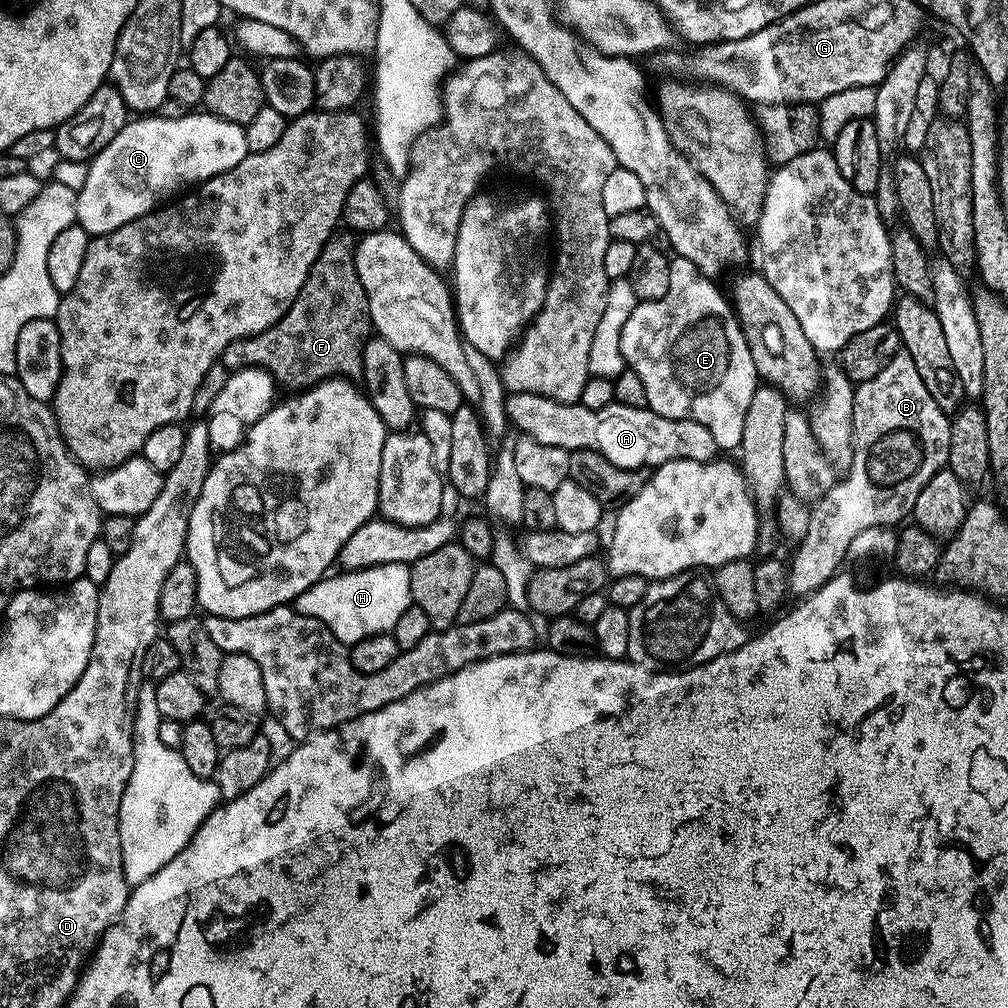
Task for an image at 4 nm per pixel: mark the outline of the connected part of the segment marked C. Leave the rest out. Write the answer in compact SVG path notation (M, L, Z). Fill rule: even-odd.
M192 110L178 118L148 114L143 118L129 119L110 146L103 148L88 164L85 185L76 193L76 223L88 231L89 237L118 230L118 226L126 226L126 222L153 211L165 198L175 197L189 186L199 186L205 180L238 166L248 154L244 128L217 116L209 116L204 110Z

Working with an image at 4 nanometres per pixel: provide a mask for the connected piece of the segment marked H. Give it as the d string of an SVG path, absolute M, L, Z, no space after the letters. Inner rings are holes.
M383 564L337 573L337 576L325 575L324 579L310 586L310 590L296 599L294 607L304 616L325 624L334 638L345 646L357 644L362 638L379 632L391 632L402 612L412 604L412 570L407 564Z

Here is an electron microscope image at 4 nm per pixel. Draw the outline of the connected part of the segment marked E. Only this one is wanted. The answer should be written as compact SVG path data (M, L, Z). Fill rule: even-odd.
M681 256L670 259L670 290L666 290L666 294L662 294L662 298L657 300L642 300L637 303L634 314L630 314L630 318L626 318L626 326L622 326L620 345L625 365L632 368L634 374L638 374L638 378L642 378L642 387L646 390L646 402L649 410L660 414L662 418L692 419L694 422L701 423L710 430L714 436L714 442L717 443L720 450L726 450L726 448L736 450L739 449L742 442L742 426L746 422L746 410L750 407L750 398L754 398L754 390L758 387L758 377L754 358L750 358L750 346L746 342L744 331L740 329L740 322L736 318L729 297L725 293L724 296L720 293L720 288L716 283L717 281L713 277L706 276L702 270L698 270L698 266L694 266L694 262Z

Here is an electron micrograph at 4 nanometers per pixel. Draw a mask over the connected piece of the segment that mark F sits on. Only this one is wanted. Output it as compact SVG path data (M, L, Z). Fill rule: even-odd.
M334 234L326 242L326 246L322 250L320 257L314 262L314 266L310 270L310 274L306 278L306 282L302 286L302 290L298 294L298 298L290 306L290 310L283 316L278 323L274 326L270 326L267 330L267 339L277 340L280 344L256 344L260 342L249 342L248 340L235 340L230 342L230 346L226 346L226 350L220 355L219 363L224 364L229 370L235 370L238 368L267 368L268 372L276 380L277 385L281 389L292 388L288 390L303 390L305 388L311 388L314 384L319 384L322 380L335 377L336 372L340 367L352 368L361 363L360 355L364 349L365 340L370 336L370 321L368 318L368 303L366 302L366 294L362 290L362 282L358 282L358 274L356 273L356 267L352 261L352 253L354 251L353 241L347 240L346 237L340 236L341 234Z

